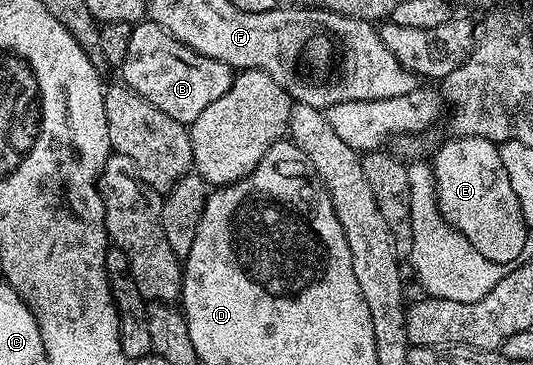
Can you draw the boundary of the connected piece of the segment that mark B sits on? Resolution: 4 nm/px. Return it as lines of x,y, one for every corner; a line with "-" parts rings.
142,20
133,26
131,45
119,70
125,77
122,78
124,85
139,92
139,96
151,100
151,104
155,104
159,112
167,112
171,120
186,124
192,124
203,108
215,104
215,100
219,100
219,96
231,88
235,77
232,66
196,54
191,47
175,40
175,36
152,20

